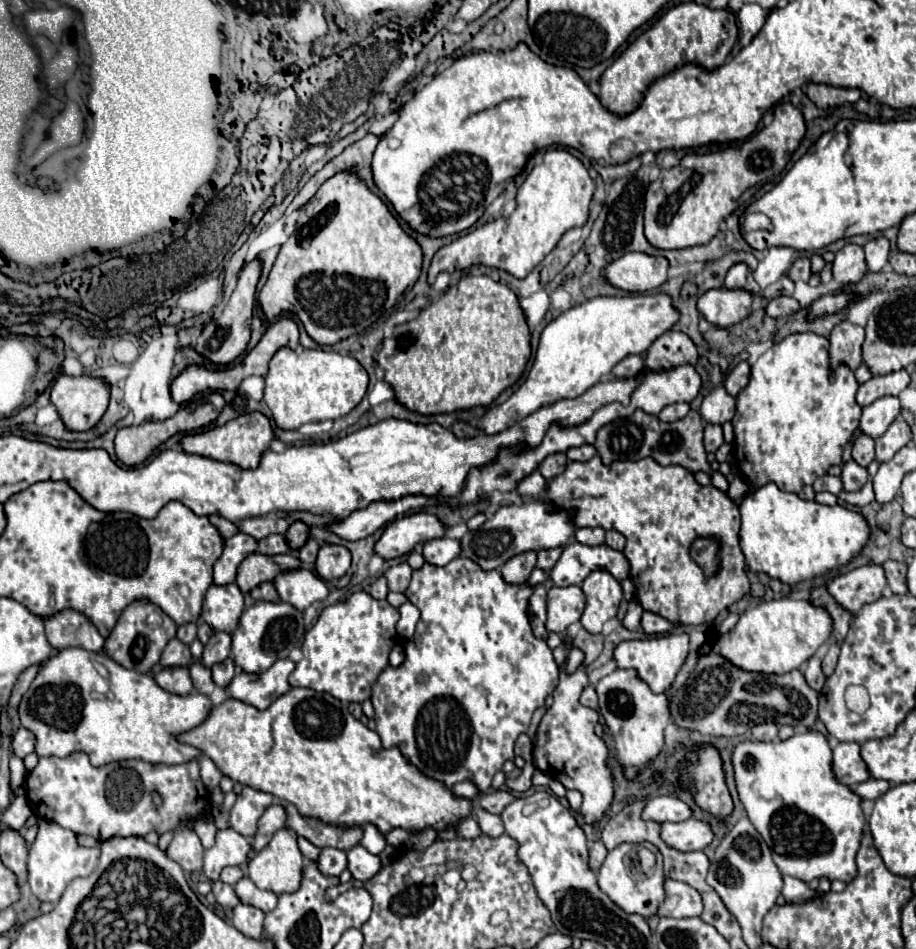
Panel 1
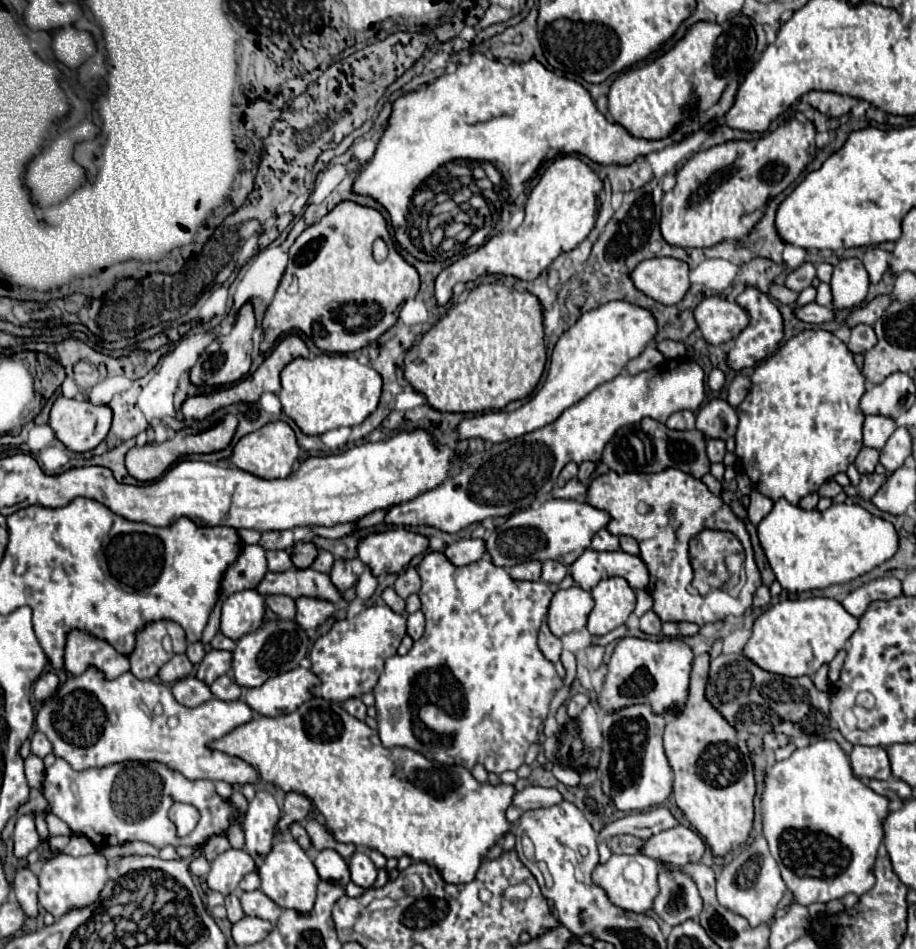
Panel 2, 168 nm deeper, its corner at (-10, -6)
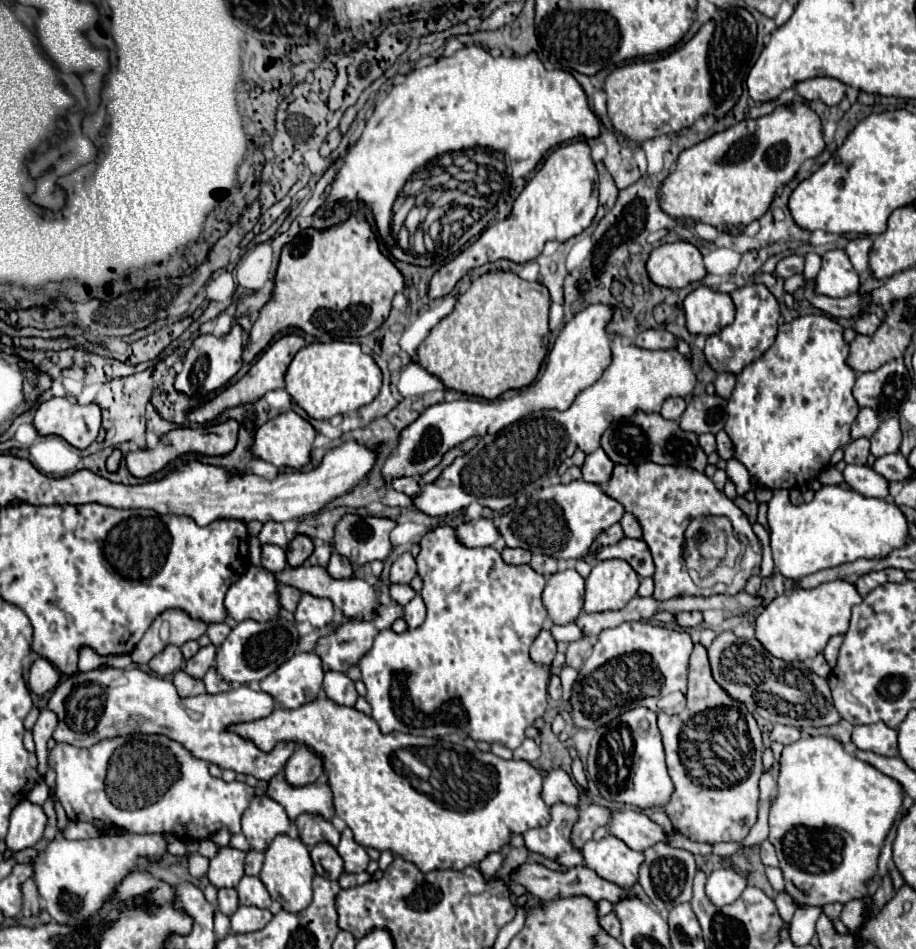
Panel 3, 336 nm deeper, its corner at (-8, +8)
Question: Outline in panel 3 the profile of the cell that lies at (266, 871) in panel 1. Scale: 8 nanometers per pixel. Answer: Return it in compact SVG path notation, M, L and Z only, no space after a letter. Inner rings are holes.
M278 835L270 847L264 851L264 865L260 871L260 881L272 895L272 899L280 901L282 909L298 913L306 909L312 901L312 877L316 871L312 869L312 859L308 857L308 847L300 839L292 839L288 835Z

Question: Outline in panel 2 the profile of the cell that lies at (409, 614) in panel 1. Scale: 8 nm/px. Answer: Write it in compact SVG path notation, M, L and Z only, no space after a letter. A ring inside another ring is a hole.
M416 611L416 613L410 613L408 615L408 635L418 641L424 633L424 613L422 611Z

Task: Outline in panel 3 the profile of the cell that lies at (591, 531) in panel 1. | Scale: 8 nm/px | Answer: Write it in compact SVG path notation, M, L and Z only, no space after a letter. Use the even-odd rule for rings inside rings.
M616 523L616 525L608 527L604 533L600 533L596 541L598 541L600 545L614 545L614 543L618 543L620 539L624 539L624 531L622 531L622 527Z

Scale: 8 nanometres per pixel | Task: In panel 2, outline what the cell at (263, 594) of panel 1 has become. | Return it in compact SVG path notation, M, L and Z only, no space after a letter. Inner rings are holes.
M266 595L266 605L286 621L294 621L296 615L296 603L288 595Z

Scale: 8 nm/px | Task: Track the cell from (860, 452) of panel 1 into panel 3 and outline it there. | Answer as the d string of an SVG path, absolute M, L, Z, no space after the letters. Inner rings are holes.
M854 439L844 447L844 461L854 465L866 465L870 455L870 441L868 439Z

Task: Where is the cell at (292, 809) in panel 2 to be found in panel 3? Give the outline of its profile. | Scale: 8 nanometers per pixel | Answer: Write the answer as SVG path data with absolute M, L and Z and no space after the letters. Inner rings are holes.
M298 747L294 755L288 759L284 769L284 777L292 787L312 785L320 779L320 775L322 775L322 761L308 747Z

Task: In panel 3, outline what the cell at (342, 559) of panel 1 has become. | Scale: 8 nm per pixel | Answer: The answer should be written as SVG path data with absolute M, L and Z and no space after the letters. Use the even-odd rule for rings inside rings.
M332 553L332 559L326 567L326 571L334 577L334 579L346 579L352 577L352 563L348 561L348 557L340 557L340 553Z

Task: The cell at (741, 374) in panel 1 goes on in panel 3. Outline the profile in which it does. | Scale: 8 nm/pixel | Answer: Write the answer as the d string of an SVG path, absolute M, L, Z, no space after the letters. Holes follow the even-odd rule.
M720 373L714 381L716 385L716 393L724 399L728 399L732 395L732 389L736 387L736 375L734 373Z

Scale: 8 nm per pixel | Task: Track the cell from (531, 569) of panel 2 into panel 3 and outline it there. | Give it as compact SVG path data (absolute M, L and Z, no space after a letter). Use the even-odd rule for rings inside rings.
M504 549L502 551L502 559L510 565L522 565L522 563L530 563L532 553L528 553L526 549Z

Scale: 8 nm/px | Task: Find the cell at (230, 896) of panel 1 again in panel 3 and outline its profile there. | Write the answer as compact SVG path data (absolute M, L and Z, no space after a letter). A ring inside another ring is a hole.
M218 889L218 907L224 915L232 915L238 909L238 893L236 889Z

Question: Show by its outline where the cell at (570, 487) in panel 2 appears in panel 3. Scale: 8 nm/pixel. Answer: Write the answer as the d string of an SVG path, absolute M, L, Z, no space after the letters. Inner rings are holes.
M596 449L594 453L590 453L582 465L582 475L588 483L594 483L598 487L604 489L604 485L610 479L614 463L608 459L608 455L604 453L604 449Z

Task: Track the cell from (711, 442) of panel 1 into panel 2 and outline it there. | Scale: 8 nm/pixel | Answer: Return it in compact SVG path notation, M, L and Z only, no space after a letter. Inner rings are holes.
M708 439L706 441L706 451L708 451L710 463L722 463L722 459L726 455L726 445L724 445L722 439Z

